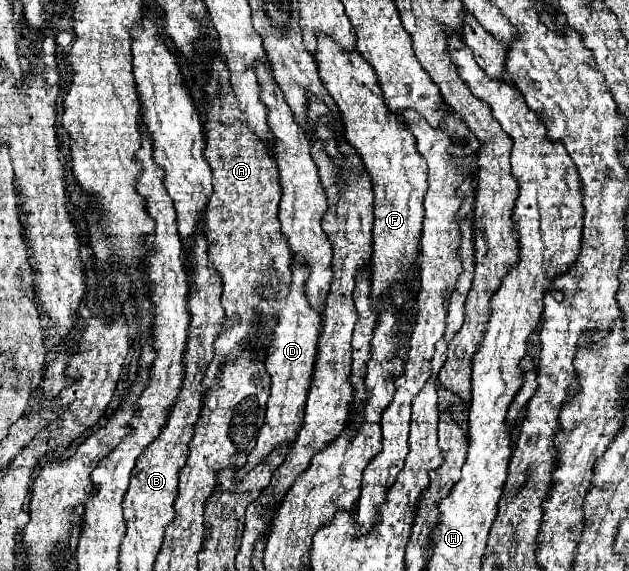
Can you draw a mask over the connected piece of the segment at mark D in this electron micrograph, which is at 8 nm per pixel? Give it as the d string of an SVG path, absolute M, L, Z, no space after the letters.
M292 263L292 285L290 293L286 297L286 303L278 315L278 325L274 329L274 339L268 349L268 359L266 359L266 371L272 377L272 393L268 399L268 411L264 425L258 435L258 443L248 455L248 463L240 469L240 477L248 473L254 465L258 465L268 453L276 449L280 443L294 441L298 435L300 425L304 423L304 405L306 405L306 395L310 389L310 379L312 379L312 369L316 361L316 343L322 327L322 317L316 313L304 295L304 283L308 277L308 269L304 269L298 263Z

